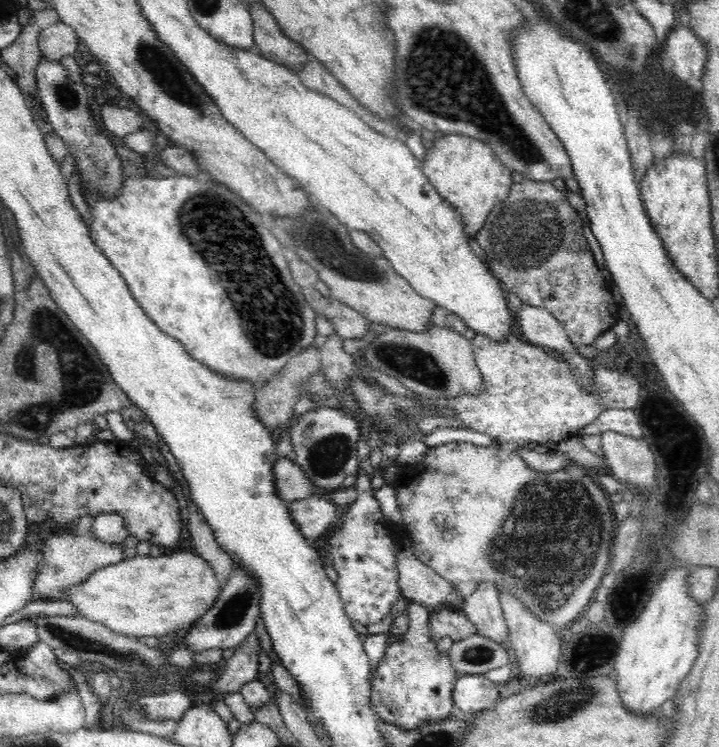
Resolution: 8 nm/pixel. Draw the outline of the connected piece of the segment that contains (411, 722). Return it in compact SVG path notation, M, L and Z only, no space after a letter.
M410 604L407 608L409 629L403 634L402 638L393 642L378 663L373 674L372 692L370 692L372 707L380 715L380 718L384 722L398 726L405 731L416 730L418 726L422 726L425 723L451 717L450 712L452 712L452 708L455 705L452 693L459 676L454 665L452 665L452 661L450 661L450 655L448 653L440 653L436 645L438 641L432 639L430 616L432 616L434 610L424 607L422 604Z

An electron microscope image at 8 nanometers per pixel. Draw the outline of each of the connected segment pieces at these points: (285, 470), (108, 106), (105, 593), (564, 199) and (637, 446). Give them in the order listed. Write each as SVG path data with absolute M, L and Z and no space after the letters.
M280 457L274 468L276 491L288 503L312 497L315 487L304 470L290 458Z
M108 102L102 106L100 116L110 137L113 135L116 138L125 138L138 129L144 128L141 113L136 106L120 108L120 106Z
M180 551L169 555L152 557L150 555L135 557L110 564L93 572L86 582L70 586L65 600L80 612L82 617L107 626L112 632L124 636L160 637L181 628L188 630L199 616L202 616L220 597L223 584L220 583L214 569L196 552Z
M524 178L520 183L513 183L508 196L494 206L475 237L486 252L487 267L504 289L516 294L524 305L544 307L550 311L573 343L591 345L600 333L620 320L619 304L610 290L611 285L602 277L601 268L594 261L594 254L584 237L581 218L565 193L552 181Z
M606 431L601 434L603 452L616 480L651 491L656 484L656 464L650 445L644 439Z

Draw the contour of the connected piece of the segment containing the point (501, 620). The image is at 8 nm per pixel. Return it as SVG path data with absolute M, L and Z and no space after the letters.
M490 581L478 583L476 592L465 600L463 611L468 615L468 619L474 623L478 635L496 641L496 643L508 645L509 630L500 604L499 590L494 583L490 583Z

